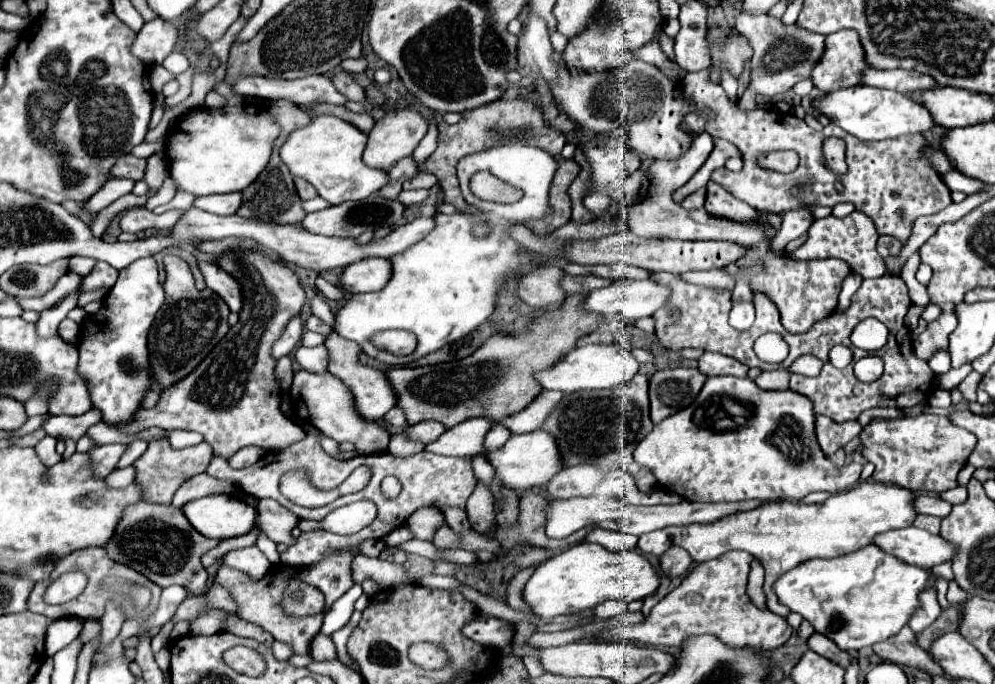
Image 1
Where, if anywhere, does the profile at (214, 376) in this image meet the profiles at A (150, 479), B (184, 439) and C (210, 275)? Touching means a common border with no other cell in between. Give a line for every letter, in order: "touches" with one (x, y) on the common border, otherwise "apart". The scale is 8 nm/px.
A: touches (210, 446)
B: touches (178, 429)
C: touches (234, 279)

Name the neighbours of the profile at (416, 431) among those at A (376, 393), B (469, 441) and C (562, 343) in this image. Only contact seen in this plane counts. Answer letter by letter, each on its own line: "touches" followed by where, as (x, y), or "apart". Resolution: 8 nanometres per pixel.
A: apart
B: touches (436, 438)
C: touches (431, 420)

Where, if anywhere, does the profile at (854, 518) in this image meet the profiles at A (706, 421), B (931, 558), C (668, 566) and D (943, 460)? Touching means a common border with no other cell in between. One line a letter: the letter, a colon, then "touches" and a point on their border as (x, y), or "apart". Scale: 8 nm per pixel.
A: touches (782, 500)
B: touches (888, 530)
C: touches (680, 547)
D: touches (894, 485)

